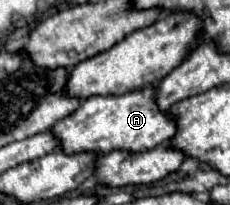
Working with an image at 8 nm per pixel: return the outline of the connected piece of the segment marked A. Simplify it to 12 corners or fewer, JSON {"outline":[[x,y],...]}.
{"outline":[[152,86],[92,96],[50,132],[64,154],[146,152],[176,124]]}

